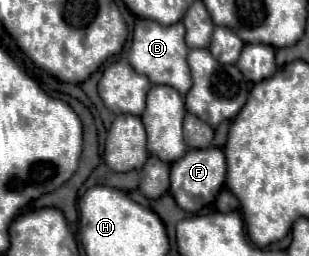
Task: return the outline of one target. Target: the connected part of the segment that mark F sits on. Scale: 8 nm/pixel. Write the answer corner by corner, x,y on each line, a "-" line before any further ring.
208,147
208,149
188,149
182,159
172,163
172,173
170,173
170,193
174,195
176,203
190,213
196,213
210,203
214,203
216,195
224,187
224,177
226,177
226,157
224,151
218,147

